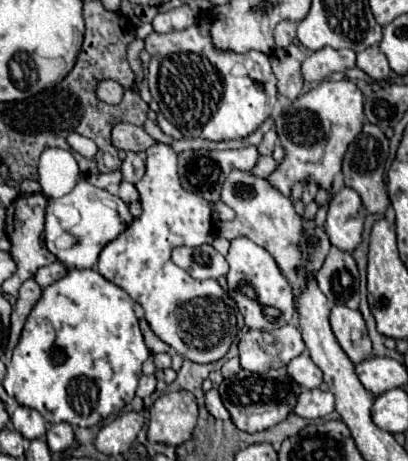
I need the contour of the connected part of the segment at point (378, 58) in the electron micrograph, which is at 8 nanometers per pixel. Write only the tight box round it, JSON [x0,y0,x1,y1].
[357,46,391,80]

